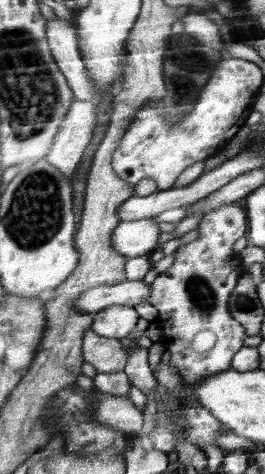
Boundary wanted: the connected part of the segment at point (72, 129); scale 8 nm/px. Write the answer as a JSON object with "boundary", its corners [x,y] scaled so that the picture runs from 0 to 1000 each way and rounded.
{"boundary":[[[279,205],[279,217],[211,287],[192,329],[177,331],[253,373],[272,373],[347,293],[347,274],[362,259],[358,224],[355,215],[302,213]]]}

